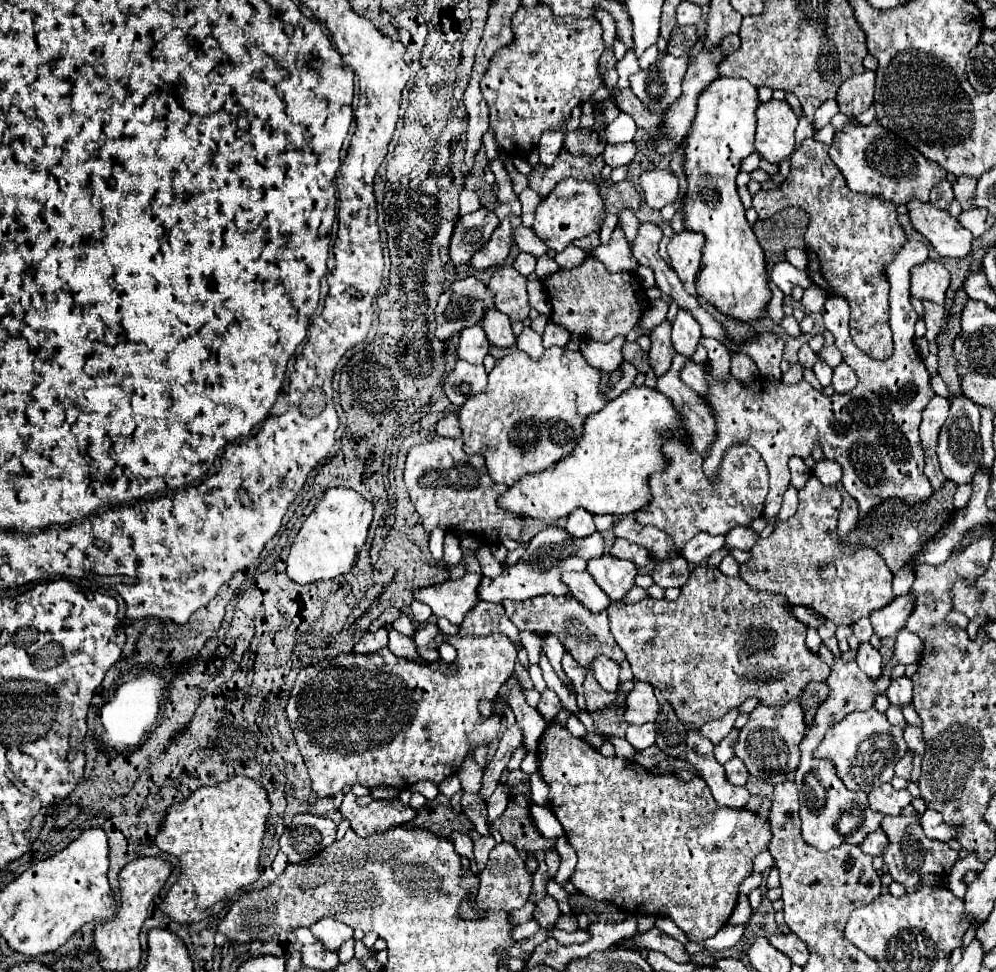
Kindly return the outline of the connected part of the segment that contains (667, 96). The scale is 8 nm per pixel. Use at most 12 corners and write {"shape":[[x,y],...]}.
{"shape":[[666,53],[630,77],[646,109],[664,113],[680,97],[690,57]]}

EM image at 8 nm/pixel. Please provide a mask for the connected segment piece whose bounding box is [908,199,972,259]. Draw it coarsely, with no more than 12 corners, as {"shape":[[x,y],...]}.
{"shape":[[930,201],[908,203],[912,227],[940,257],[964,259],[972,233]]}

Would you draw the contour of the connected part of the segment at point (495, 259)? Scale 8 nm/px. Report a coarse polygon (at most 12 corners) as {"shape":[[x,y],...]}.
{"shape":[[506,217],[470,259],[474,271],[500,267],[512,247]]}

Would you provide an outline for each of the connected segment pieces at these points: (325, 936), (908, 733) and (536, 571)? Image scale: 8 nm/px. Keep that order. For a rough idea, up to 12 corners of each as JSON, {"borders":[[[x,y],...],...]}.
{"borders":[[[332,917],[310,927],[330,951],[352,939],[352,929]],[[908,725],[904,731],[910,753],[922,755],[926,741],[920,727]],[[548,527],[516,565],[482,577],[480,601],[566,595],[562,571],[604,553],[594,533]]]}

